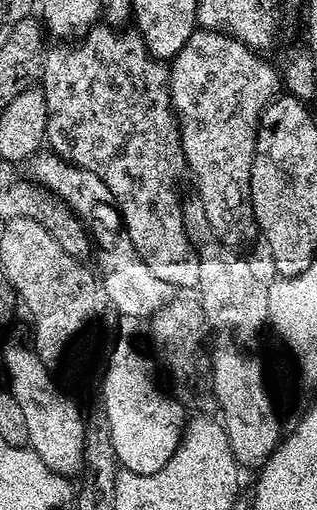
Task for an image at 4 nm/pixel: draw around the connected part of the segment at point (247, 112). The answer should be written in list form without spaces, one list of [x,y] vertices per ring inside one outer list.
[[[196,29],[191,32],[190,37],[184,41],[183,47],[175,54],[174,59],[169,63],[169,94],[171,97],[171,109],[175,113],[177,120],[177,139],[183,143],[183,155],[187,158],[187,163],[191,166],[191,171],[195,174],[195,179],[199,182],[198,198],[202,199],[205,207],[205,213],[208,215],[208,221],[211,230],[216,236],[222,239],[227,245],[235,245],[239,239],[239,222],[243,219],[243,211],[245,215],[245,196],[248,194],[251,185],[251,170],[253,169],[253,161],[255,160],[255,142],[257,141],[257,133],[259,132],[259,119],[263,115],[263,111],[271,104],[272,99],[276,98],[281,91],[281,75],[275,72],[275,67],[271,63],[263,60],[264,56],[260,52],[246,47],[240,39],[216,29]]]

